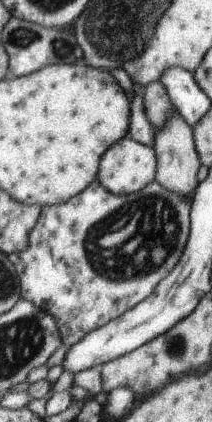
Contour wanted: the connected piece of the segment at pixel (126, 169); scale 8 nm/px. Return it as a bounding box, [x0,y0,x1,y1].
[97,137,156,194]

